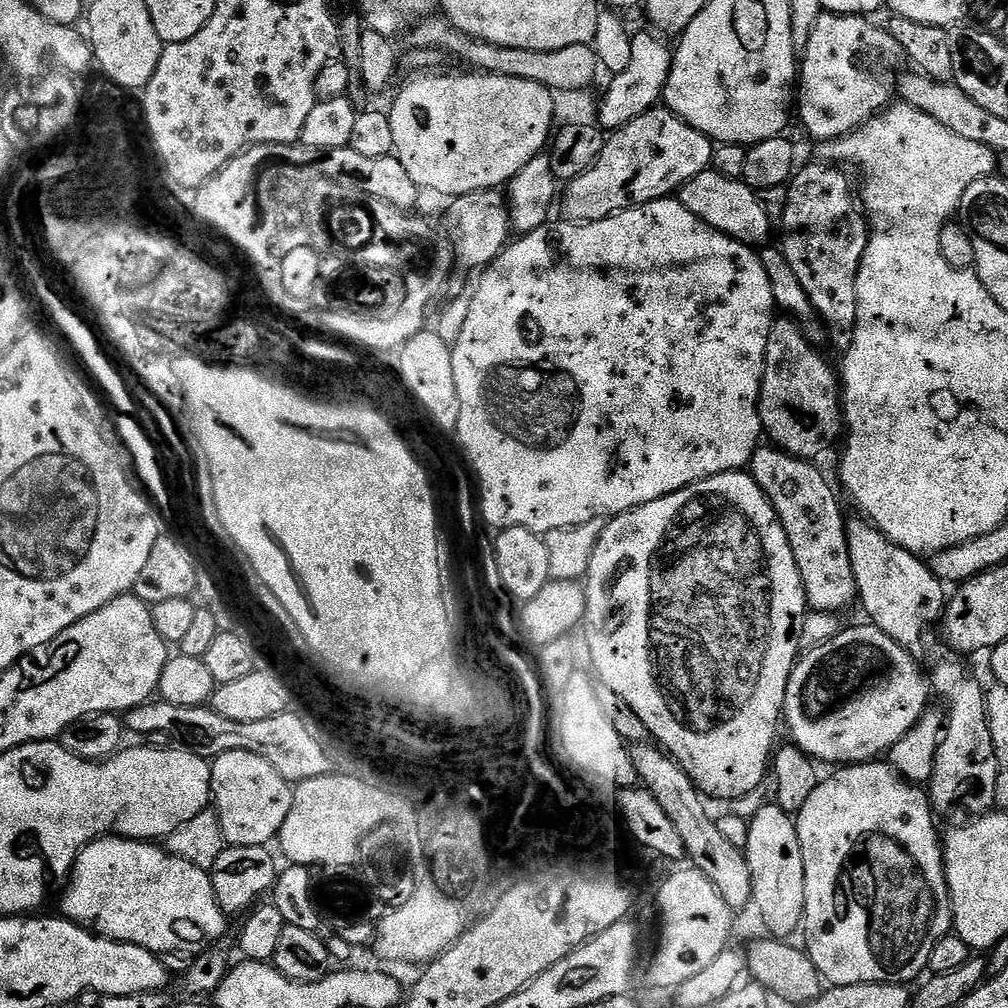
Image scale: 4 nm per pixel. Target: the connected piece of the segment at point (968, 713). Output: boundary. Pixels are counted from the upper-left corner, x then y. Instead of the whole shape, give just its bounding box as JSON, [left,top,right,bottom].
[930,654,998,814]

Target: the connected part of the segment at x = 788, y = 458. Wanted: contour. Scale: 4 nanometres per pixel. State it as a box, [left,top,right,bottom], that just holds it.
[750,446,858,614]

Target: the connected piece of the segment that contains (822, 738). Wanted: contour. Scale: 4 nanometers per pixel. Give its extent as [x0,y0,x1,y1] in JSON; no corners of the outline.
[783,622,930,766]

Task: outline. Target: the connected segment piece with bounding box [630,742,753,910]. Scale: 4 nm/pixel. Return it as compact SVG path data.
M653 743L633 744L630 748L634 770L654 798L658 798L658 806L666 810L666 818L674 822L678 836L682 838L684 853L691 867L697 868L722 894L722 898L733 910L740 910L753 903L752 879L750 866L744 857L744 850L734 846L718 830L714 816L708 813L705 797L695 782L680 769L679 764L662 748Z

